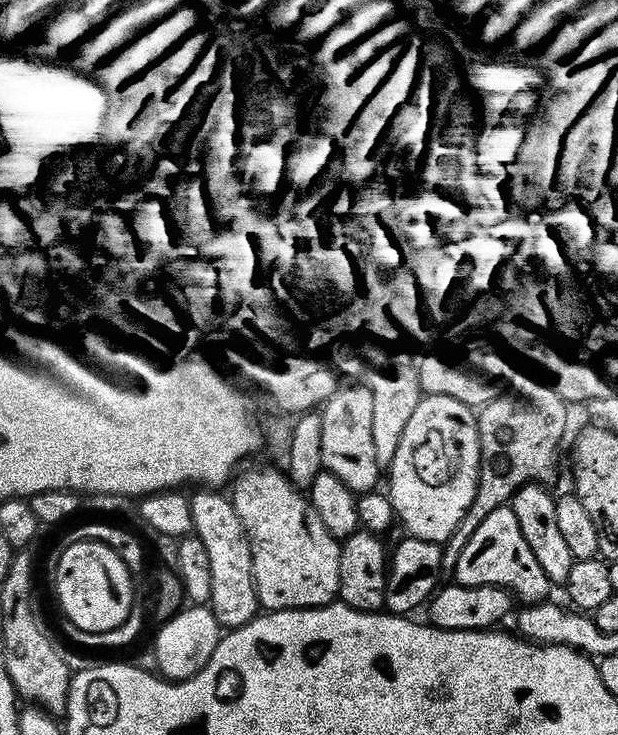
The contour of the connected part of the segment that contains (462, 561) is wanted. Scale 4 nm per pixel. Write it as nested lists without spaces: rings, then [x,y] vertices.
[[[510,506],[493,510],[490,515],[470,534],[470,542],[462,546],[462,554],[458,554],[458,562],[454,569],[455,583],[466,586],[489,584],[511,592],[517,601],[525,605],[538,604],[549,599],[550,582],[542,566],[538,566],[534,553],[530,550],[526,538],[522,538],[522,530],[518,527],[518,518]]]

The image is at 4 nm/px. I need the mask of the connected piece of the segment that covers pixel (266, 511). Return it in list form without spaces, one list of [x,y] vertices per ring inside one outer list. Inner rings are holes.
[[[248,468],[235,473],[230,499],[250,542],[254,586],[260,608],[269,612],[286,612],[294,608],[322,608],[340,594],[340,545],[322,526],[318,510],[301,489],[292,485],[283,471],[276,468]]]

